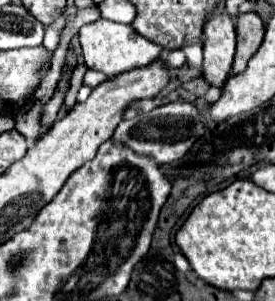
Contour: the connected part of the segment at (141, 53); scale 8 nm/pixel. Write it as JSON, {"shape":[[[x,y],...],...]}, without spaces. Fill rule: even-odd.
{"shape":[[[99,19],[95,23],[83,25],[79,31],[79,41],[81,41],[83,57],[85,57],[85,63],[89,65],[89,69],[101,71],[111,77],[131,71],[131,69],[145,67],[145,65],[157,61],[157,57],[161,57],[161,53],[165,51],[161,45],[155,45],[153,41],[139,35],[131,25],[115,23],[109,19]]]}

